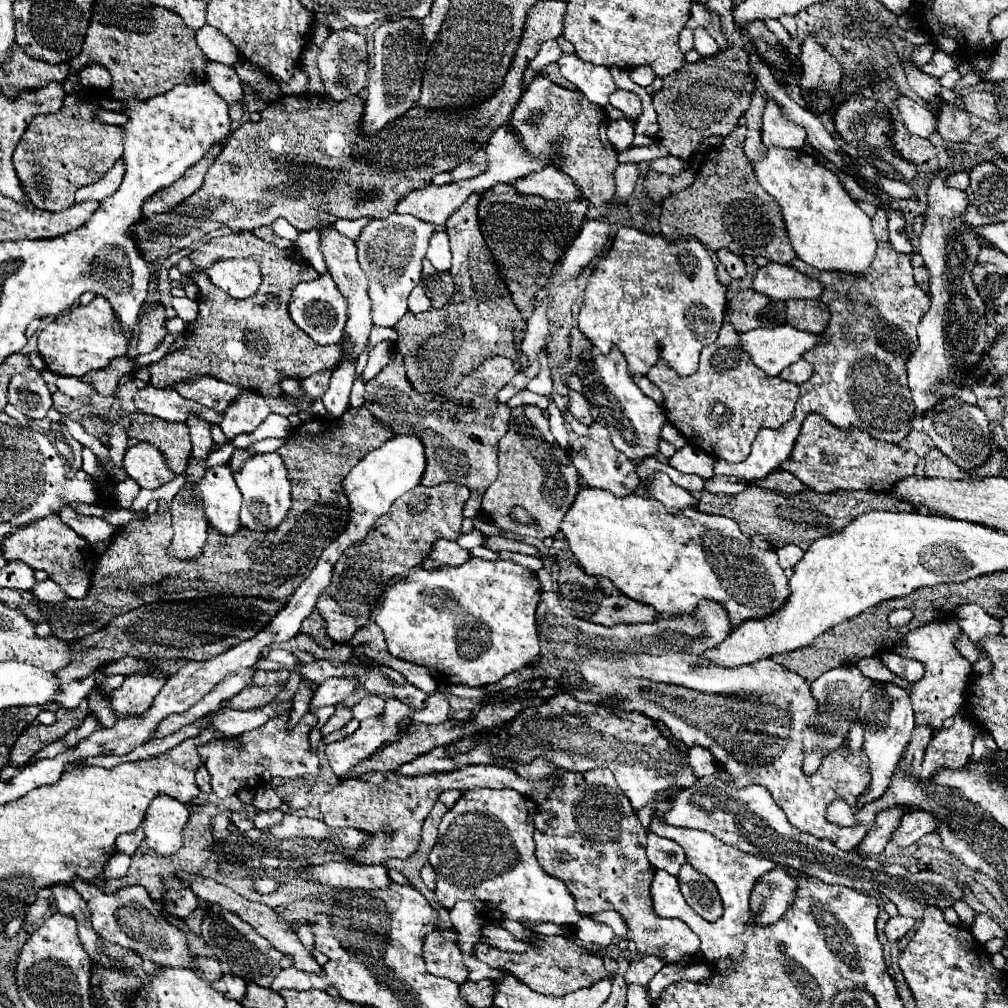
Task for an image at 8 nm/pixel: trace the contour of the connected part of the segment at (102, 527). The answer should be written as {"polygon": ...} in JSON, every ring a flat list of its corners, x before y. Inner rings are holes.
{"polygon":[[66,506,62,512,60,512,60,518,78,534,82,536,84,540,88,540,90,544,92,542,98,542,98,540,108,540,116,528,112,524,108,524,104,518,96,518,96,516,82,516,78,512,74,512,70,506]]}

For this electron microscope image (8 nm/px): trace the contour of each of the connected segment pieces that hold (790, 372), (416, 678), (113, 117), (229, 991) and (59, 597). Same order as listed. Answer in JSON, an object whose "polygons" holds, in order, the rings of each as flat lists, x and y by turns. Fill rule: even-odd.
{"polygons":[[[806,360,794,362,794,364,790,364,788,368,784,368,784,370,780,372,780,378,784,378,786,382,794,382,794,384,802,384,802,382,806,382,810,376,812,376,812,366,810,366]],[[396,659,396,661,396,666,392,668,406,676,408,682,416,684,416,686,418,686,420,690,424,690,426,694,430,694,430,692,436,688,436,682,430,678,430,672,428,672,426,668,414,666,414,664,400,659]],[[98,110,98,120,102,120,104,124,116,124,116,126,122,126,126,124,126,116,120,114,120,112,108,112,108,110]],[[224,974,222,980,212,984,214,990,218,990,220,994,224,994,226,998,234,1000,234,1002,242,1002,242,998,246,996,246,980,232,976,232,974]],[[44,580,44,582,38,582,34,588,32,588,32,594,42,600,42,602,64,602,68,596,64,594,64,590,54,582,54,580]]]}

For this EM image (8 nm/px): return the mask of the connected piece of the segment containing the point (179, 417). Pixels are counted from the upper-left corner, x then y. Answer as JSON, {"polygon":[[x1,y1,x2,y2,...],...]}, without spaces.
{"polygon":[[146,384,142,390,136,392,134,404,138,410,142,410,146,414,160,416,168,422,186,422,188,414,198,414,210,424,222,422,220,412,214,412,214,410,210,410,194,400,182,398,176,390,162,390,162,388,156,388,152,384]]}

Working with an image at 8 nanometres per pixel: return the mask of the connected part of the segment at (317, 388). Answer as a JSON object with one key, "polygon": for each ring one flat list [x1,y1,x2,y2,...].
{"polygon":[[320,372,320,374,314,374,314,376,306,378,306,380,300,380,300,384,302,384,302,388,304,388,314,400,318,400,318,398,322,398,324,392,328,390,330,374,332,374,332,372]]}

